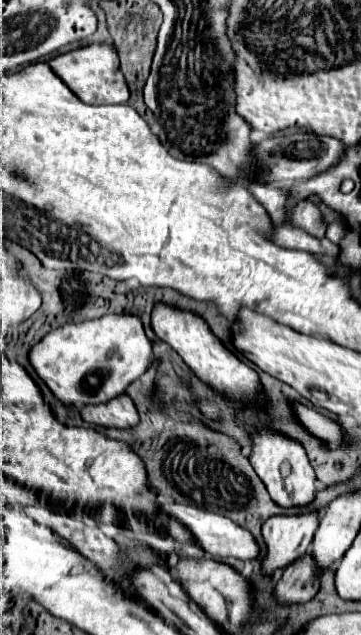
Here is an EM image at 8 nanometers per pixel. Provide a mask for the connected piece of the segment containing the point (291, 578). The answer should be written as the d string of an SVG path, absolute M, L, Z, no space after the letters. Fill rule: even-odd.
M310 555L286 567L282 577L274 587L274 599L282 605L300 605L310 601L318 593L318 579L314 579L314 565L310 563Z

